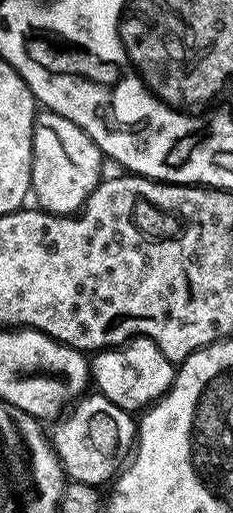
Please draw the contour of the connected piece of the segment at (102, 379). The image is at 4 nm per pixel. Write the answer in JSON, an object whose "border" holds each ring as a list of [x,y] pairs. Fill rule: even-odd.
{"border":[[[135,338],[122,346],[96,351],[89,360],[89,376],[99,387],[96,388],[98,395],[109,398],[109,402],[132,414],[146,409],[166,394],[175,380],[176,371],[176,365],[161,354],[152,340],[146,338]]]}

